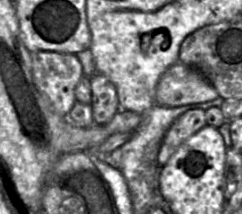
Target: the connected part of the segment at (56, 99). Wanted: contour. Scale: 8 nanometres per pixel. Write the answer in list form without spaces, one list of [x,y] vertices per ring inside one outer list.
[[[38,51],[31,53],[33,82],[55,112],[68,116],[76,103],[75,88],[84,75],[75,54]]]

